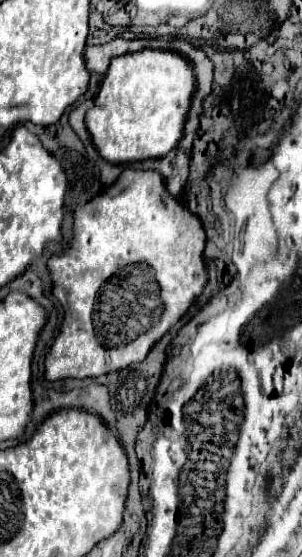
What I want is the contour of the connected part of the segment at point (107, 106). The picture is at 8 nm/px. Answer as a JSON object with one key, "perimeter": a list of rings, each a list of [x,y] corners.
{"perimeter":[[[139,50],[113,58],[101,80],[93,108],[85,116],[87,130],[101,158],[115,164],[163,158],[183,136],[193,90],[195,74],[189,62],[177,52]]]}

